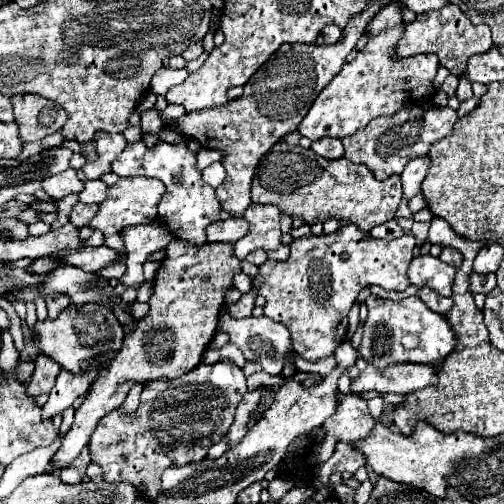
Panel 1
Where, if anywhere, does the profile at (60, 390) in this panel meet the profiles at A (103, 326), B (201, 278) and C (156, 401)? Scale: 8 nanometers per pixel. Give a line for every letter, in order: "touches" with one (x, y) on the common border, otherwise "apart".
A: touches (72, 372)
B: touches (91, 384)
C: apart

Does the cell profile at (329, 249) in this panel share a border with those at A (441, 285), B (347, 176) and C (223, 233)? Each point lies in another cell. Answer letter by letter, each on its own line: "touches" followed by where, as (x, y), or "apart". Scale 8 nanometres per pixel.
A: touches (407, 271)
B: touches (358, 228)
C: apart

